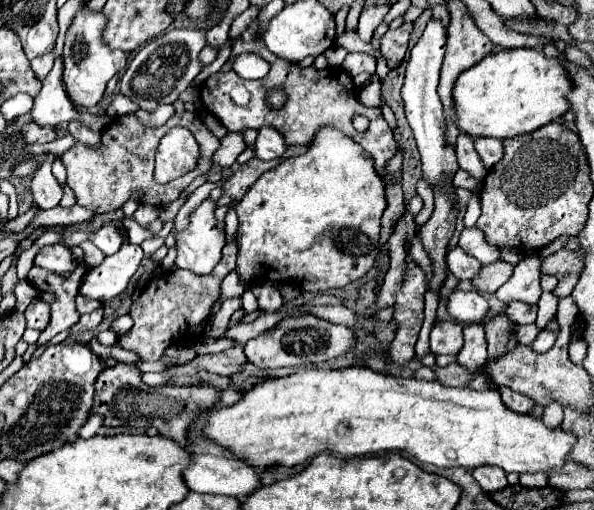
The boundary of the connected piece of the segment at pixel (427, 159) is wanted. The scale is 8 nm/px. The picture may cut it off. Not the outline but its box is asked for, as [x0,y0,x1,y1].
[402,18,458,188]

